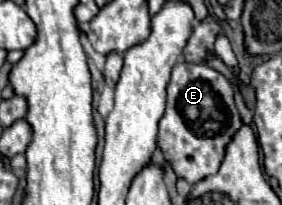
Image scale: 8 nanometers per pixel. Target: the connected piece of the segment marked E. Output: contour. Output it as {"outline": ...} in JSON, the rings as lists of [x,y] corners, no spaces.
{"outline":[[[178,62],[172,70],[166,112],[160,120],[158,132],[158,146],[176,176],[194,186],[216,174],[224,160],[226,146],[232,142],[240,128],[242,118],[234,104],[232,84],[210,66]]]}

